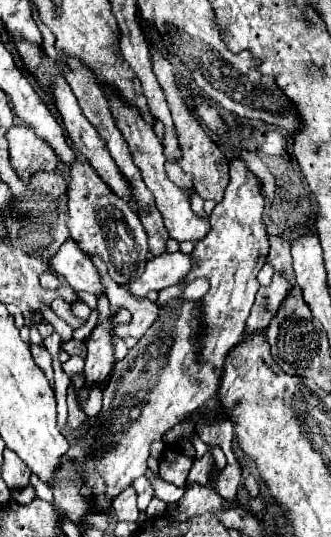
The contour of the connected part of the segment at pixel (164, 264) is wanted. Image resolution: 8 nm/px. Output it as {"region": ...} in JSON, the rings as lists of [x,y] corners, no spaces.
{"region":[[[182,251],[176,253],[162,253],[146,263],[146,271],[136,279],[134,283],[128,283],[126,287],[136,295],[144,297],[150,291],[164,289],[168,285],[182,283],[184,277],[190,273],[190,269],[196,265],[196,257],[190,257]]]}

